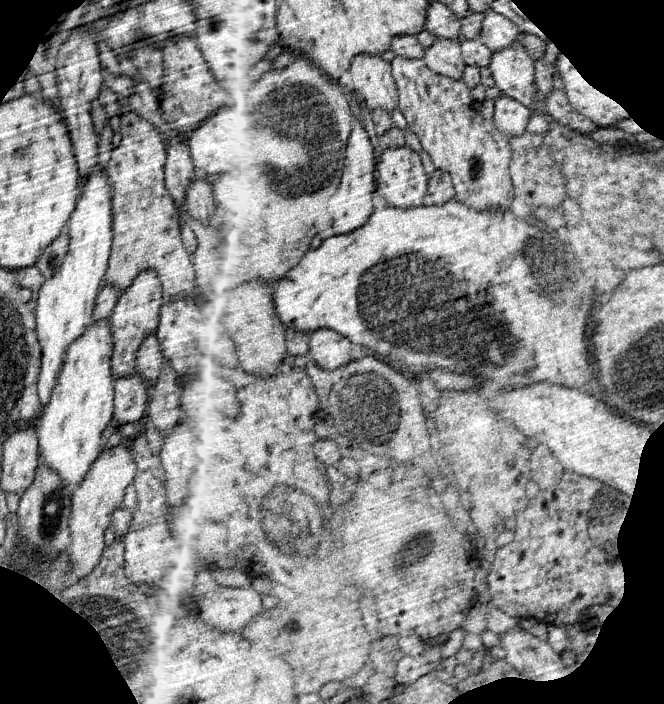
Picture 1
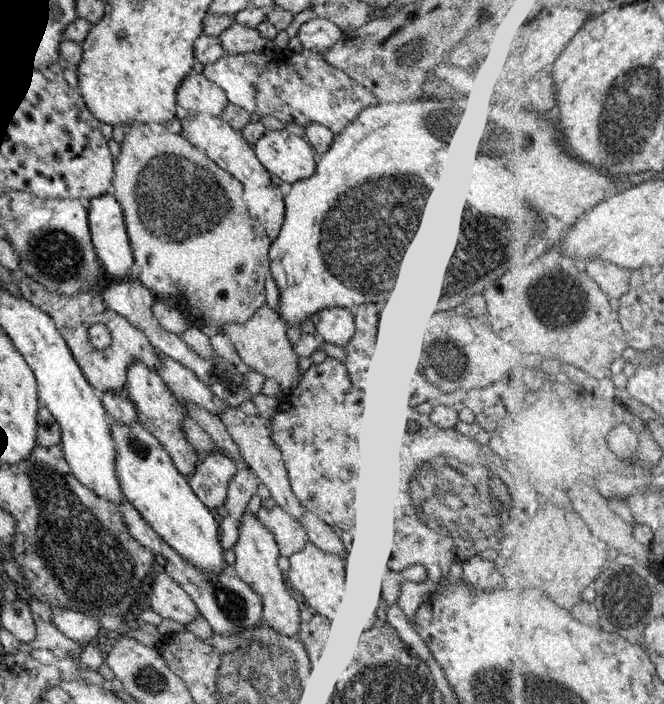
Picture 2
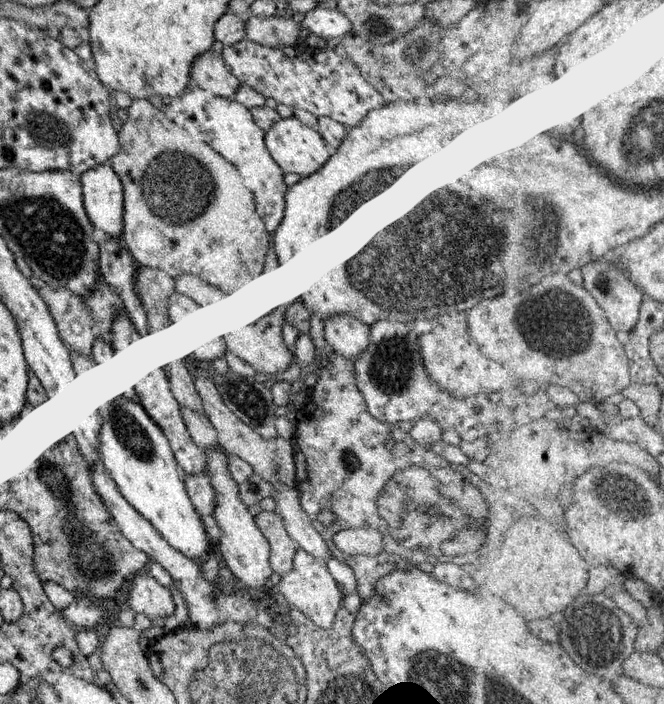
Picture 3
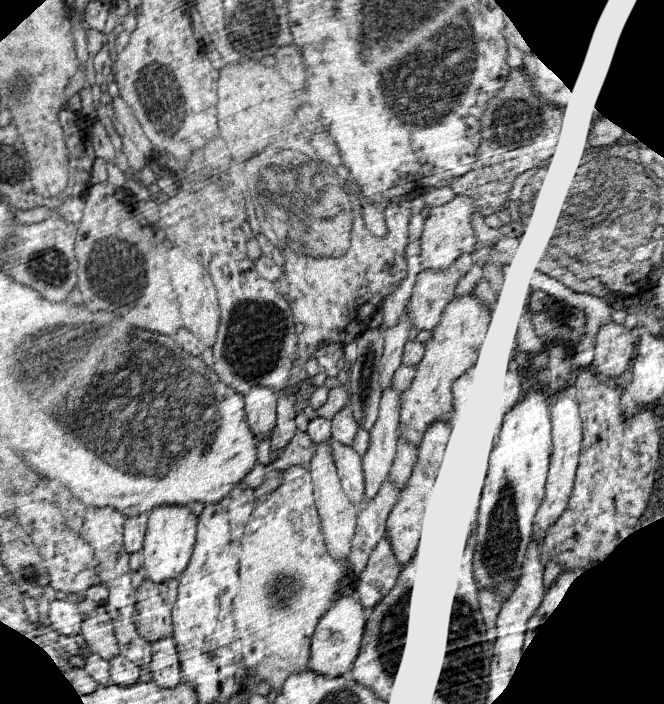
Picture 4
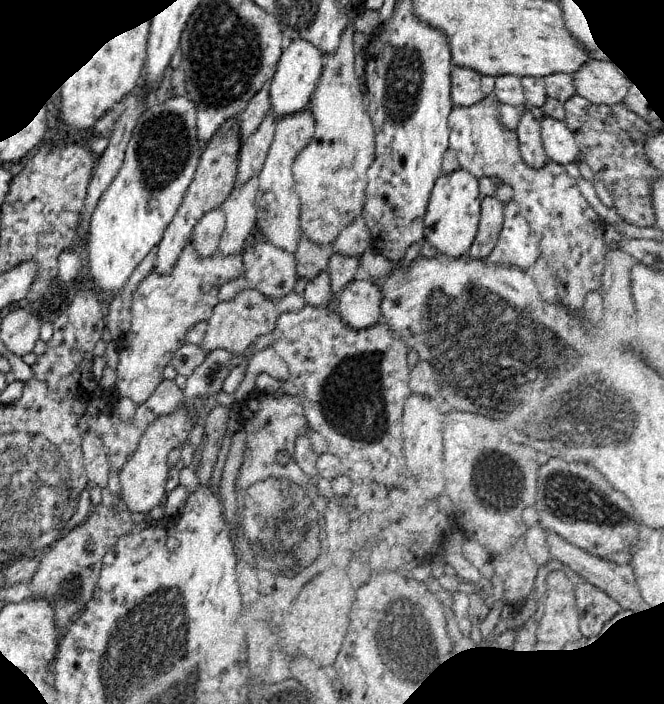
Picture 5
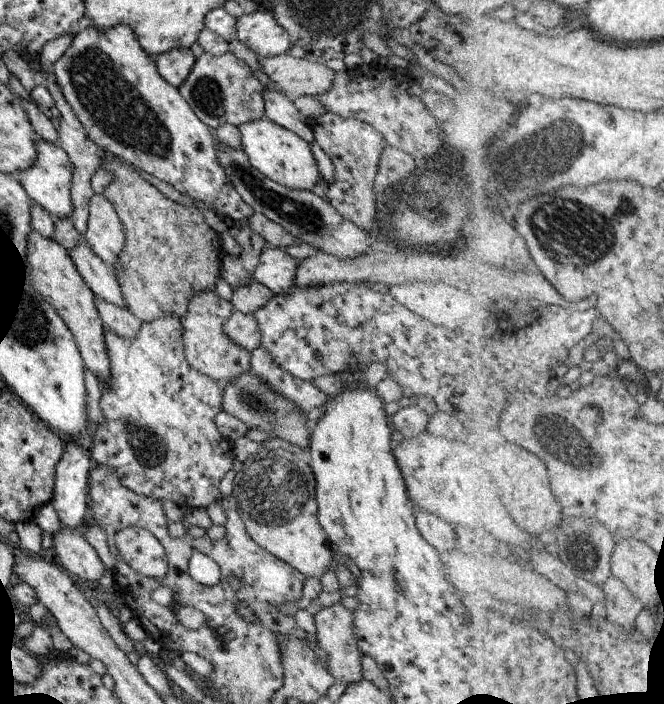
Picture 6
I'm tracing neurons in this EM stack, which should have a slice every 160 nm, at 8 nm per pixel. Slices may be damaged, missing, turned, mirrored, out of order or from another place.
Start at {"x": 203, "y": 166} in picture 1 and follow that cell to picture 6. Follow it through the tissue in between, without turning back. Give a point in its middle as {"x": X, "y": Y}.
{"x": 47, "y": 182}

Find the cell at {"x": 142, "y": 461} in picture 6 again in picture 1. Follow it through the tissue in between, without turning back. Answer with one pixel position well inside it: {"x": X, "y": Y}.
{"x": 94, "y": 499}

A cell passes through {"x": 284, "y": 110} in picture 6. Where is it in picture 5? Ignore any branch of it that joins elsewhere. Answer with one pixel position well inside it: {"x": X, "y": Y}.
{"x": 488, "y": 229}

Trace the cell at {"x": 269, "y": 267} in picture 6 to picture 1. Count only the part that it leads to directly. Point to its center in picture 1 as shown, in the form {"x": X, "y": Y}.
{"x": 329, "y": 349}

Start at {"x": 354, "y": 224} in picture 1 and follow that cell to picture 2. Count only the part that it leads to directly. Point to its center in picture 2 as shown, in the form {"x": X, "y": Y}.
{"x": 226, "y": 147}

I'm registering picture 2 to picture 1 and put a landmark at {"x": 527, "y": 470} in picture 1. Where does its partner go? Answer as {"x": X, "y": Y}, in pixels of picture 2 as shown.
{"x": 593, "y": 301}

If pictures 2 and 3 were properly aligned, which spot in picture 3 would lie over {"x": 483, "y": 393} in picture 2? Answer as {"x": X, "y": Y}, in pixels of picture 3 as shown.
{"x": 467, "y": 417}

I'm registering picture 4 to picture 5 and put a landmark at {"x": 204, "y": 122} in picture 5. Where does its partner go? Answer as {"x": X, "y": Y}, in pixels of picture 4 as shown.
{"x": 459, "y": 600}

